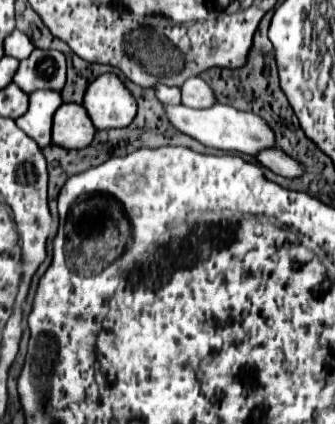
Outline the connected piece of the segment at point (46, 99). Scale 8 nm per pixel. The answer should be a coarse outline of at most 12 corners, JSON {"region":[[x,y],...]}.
{"region":[[33,90],[17,126],[41,148],[51,144],[51,120],[63,104],[55,90]]}

